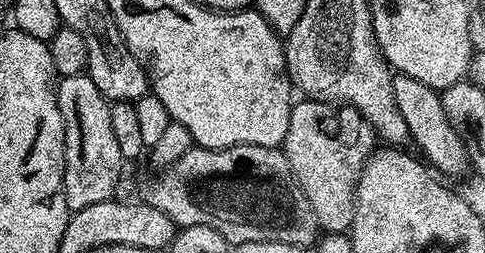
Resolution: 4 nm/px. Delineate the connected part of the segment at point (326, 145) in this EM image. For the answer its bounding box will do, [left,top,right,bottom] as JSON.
[281,97,377,233]

